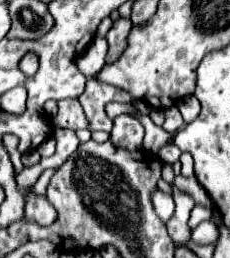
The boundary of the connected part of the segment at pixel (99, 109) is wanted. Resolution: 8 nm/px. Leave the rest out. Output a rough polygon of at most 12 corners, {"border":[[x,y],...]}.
{"border":[[87,79],[79,103],[89,131],[111,131],[109,101],[133,103],[126,91]]}

